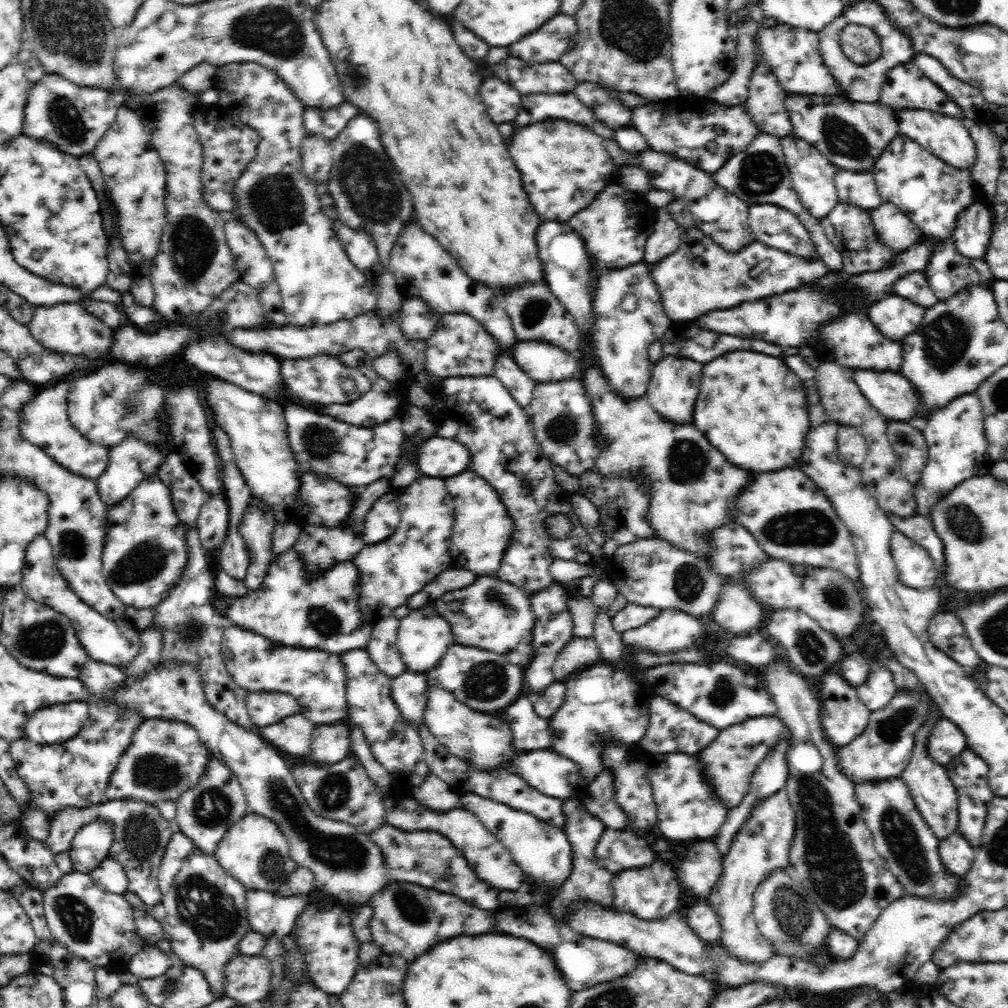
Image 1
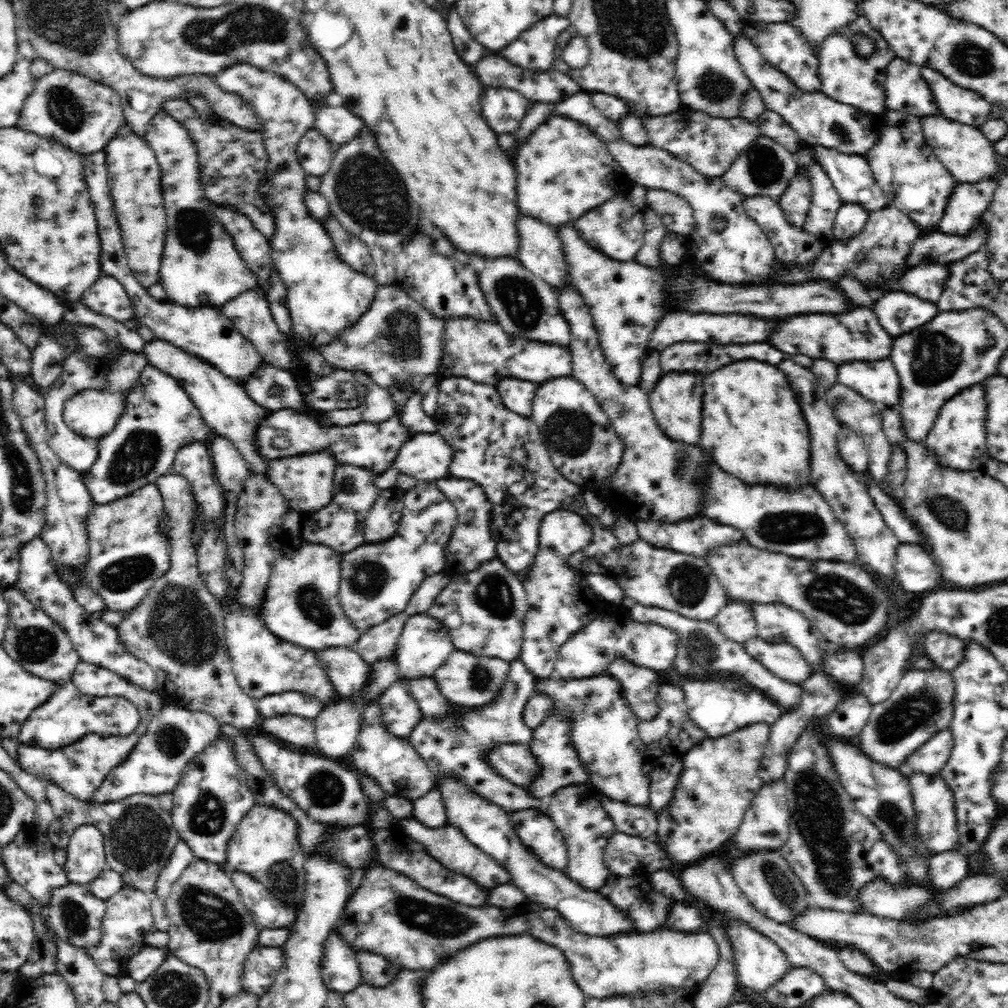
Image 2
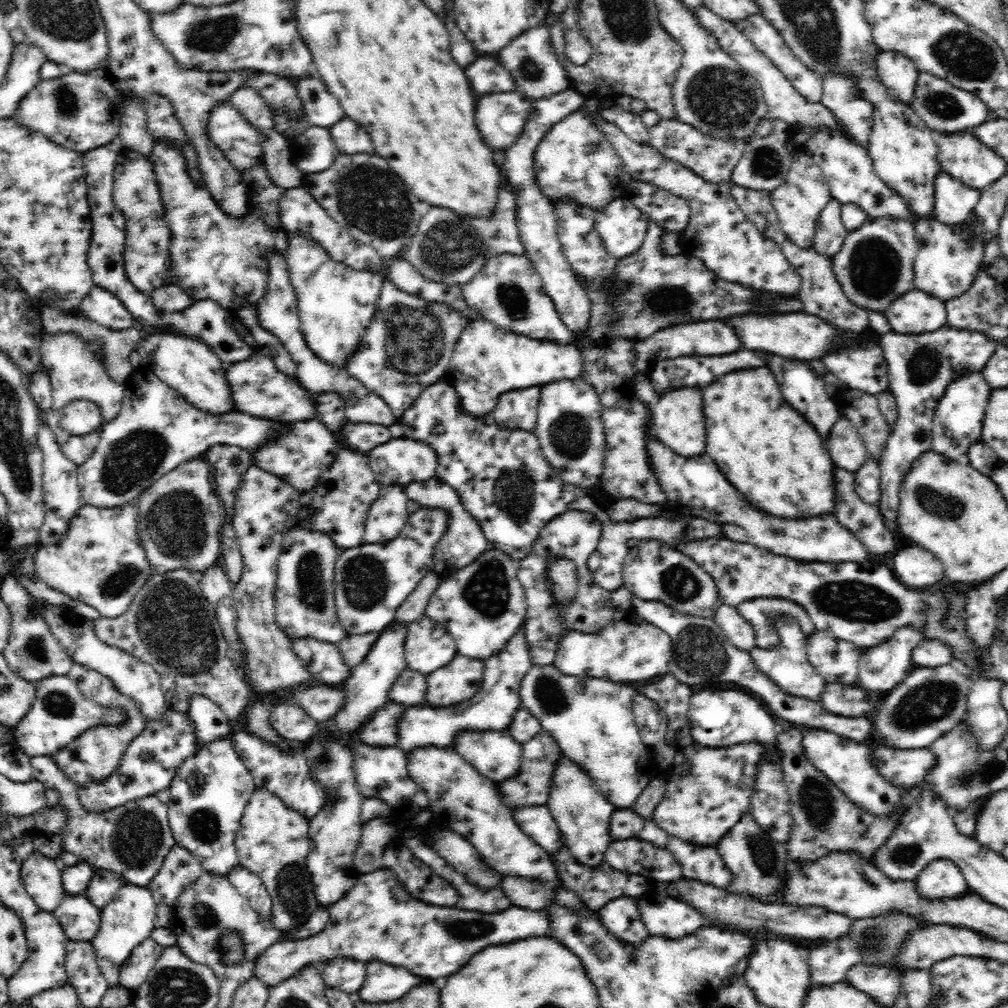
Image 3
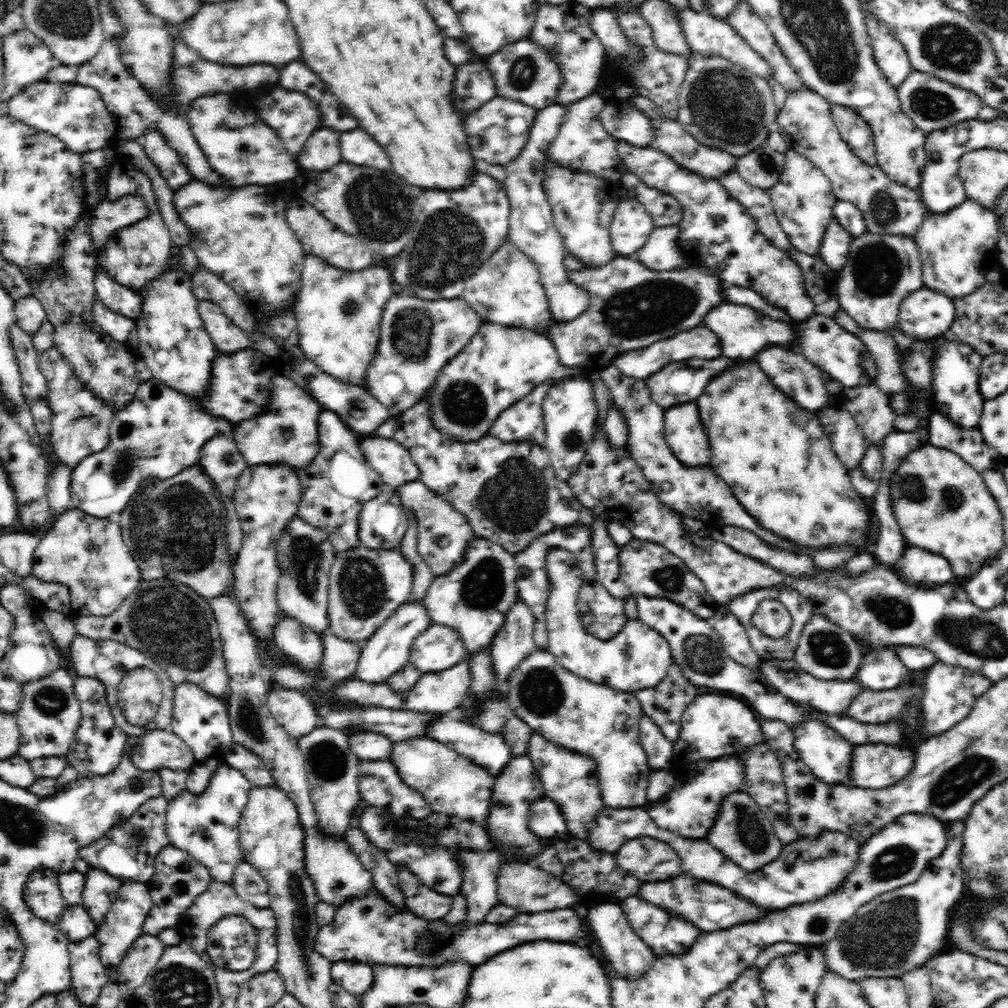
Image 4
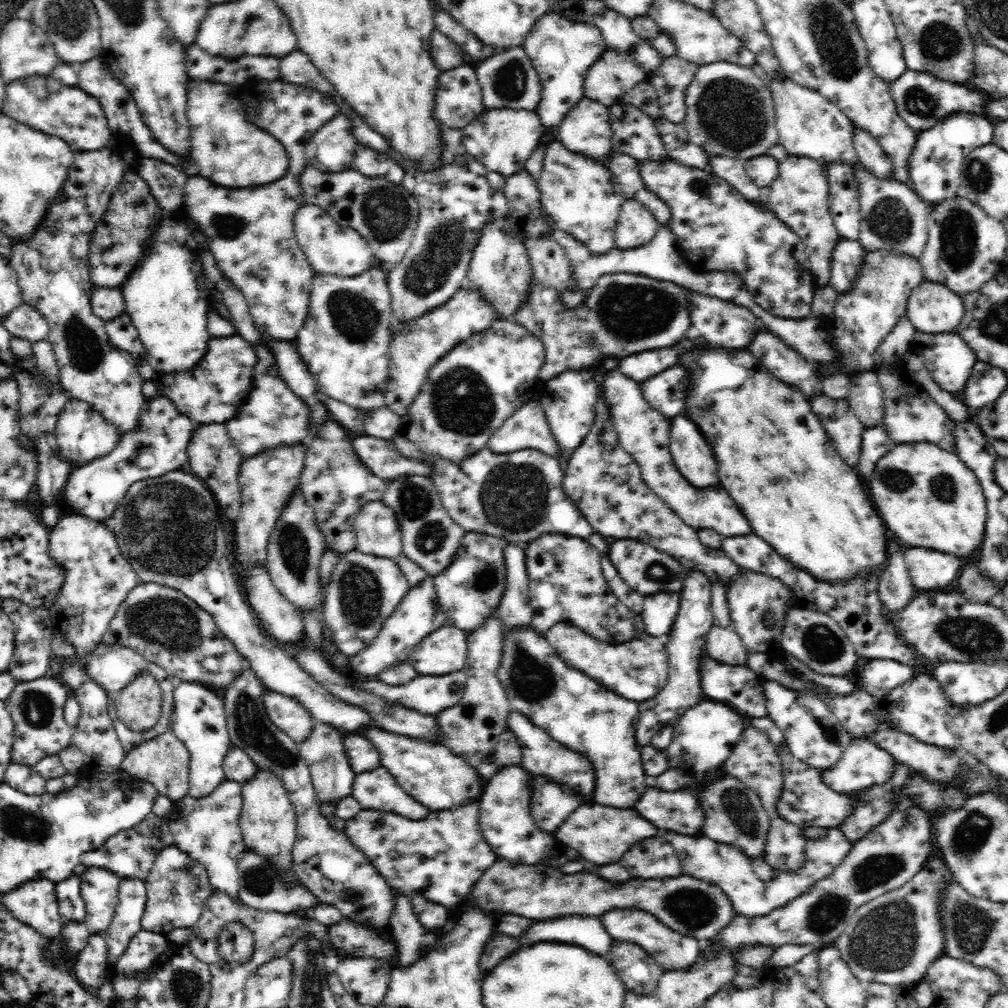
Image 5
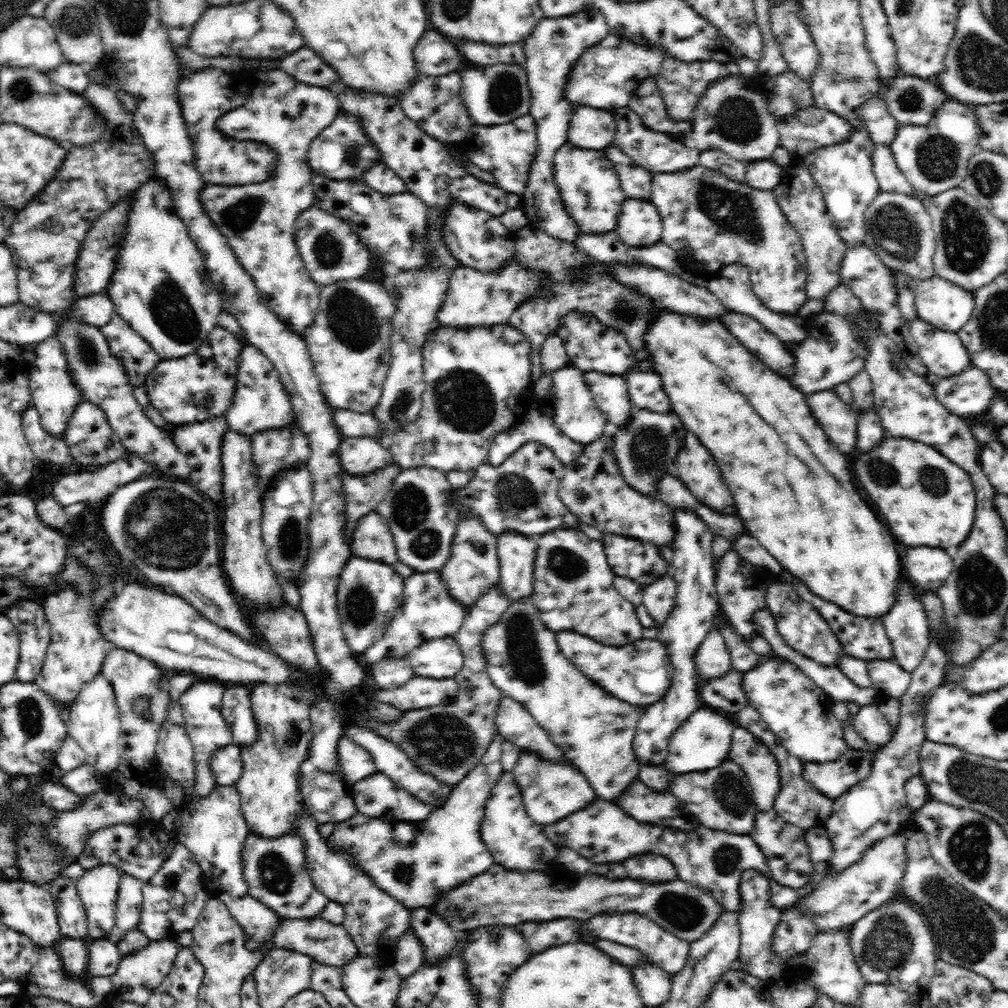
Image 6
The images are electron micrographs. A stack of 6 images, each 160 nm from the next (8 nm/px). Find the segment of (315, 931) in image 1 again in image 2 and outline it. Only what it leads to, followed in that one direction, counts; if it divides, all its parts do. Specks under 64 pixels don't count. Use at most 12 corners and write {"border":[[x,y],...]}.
{"border":[[334,931],[321,971],[331,991],[363,983],[357,953]]}

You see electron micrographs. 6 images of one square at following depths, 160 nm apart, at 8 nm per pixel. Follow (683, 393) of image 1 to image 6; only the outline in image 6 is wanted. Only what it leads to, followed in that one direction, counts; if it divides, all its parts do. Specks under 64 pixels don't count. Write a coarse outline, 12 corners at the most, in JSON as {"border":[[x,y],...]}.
{"border":[[687,432],[676,476],[698,503],[737,515],[710,452]]}

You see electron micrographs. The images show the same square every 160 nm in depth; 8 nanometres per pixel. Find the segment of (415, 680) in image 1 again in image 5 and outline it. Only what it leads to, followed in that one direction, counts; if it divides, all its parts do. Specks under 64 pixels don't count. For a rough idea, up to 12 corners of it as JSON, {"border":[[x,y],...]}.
{"border":[[362,734],[343,745],[357,776],[381,766],[378,749]]}

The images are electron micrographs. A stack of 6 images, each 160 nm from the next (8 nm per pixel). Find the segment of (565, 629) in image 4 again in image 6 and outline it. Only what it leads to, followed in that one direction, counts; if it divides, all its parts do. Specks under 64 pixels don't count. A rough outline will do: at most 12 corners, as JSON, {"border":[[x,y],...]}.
{"border":[[557,632],[564,657],[612,696],[644,709],[672,686],[658,639],[605,646]]}

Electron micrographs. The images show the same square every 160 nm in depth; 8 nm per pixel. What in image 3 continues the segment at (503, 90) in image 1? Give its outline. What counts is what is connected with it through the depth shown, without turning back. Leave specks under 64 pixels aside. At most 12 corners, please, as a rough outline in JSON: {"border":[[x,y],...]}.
{"border":[[514,90],[478,100],[494,152],[523,133],[534,100]]}

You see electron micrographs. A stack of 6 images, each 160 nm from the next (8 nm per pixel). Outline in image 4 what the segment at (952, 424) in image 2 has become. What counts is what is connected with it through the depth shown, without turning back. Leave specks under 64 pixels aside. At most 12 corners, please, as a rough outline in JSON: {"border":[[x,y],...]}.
{"border":[[941,335],[932,354],[935,410],[960,428],[978,426],[983,356]]}

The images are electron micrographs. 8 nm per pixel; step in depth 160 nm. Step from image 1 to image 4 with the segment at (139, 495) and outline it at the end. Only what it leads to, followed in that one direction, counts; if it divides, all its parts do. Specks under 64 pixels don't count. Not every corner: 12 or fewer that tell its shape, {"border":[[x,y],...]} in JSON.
{"border":[[70,508],[32,574],[71,616],[111,615],[143,581],[120,525]]}

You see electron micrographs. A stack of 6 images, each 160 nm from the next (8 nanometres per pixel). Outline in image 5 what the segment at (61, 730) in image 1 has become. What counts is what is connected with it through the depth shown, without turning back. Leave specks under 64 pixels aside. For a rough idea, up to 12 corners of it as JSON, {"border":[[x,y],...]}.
{"border":[[44,676],[5,700],[10,762],[33,767],[70,746],[71,689]]}

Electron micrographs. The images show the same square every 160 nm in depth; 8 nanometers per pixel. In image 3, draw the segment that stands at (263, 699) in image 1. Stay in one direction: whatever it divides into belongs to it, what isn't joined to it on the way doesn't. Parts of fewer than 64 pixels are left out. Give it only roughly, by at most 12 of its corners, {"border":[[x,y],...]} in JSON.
{"border":[[318,683],[293,695],[320,725],[345,701],[344,686]]}

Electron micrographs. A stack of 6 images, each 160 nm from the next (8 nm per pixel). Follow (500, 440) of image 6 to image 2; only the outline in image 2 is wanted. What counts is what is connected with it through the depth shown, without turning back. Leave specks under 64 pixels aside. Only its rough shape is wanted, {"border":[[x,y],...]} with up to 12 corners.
{"border":[[506,377],[496,387],[502,405],[530,418],[535,383]]}

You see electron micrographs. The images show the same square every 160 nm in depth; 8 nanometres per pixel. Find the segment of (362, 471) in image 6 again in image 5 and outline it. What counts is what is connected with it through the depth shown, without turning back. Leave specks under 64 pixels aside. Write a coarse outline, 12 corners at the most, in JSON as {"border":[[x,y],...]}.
{"border":[[352,436],[354,454],[387,482],[404,474],[432,478],[431,464],[410,460],[391,440]]}

